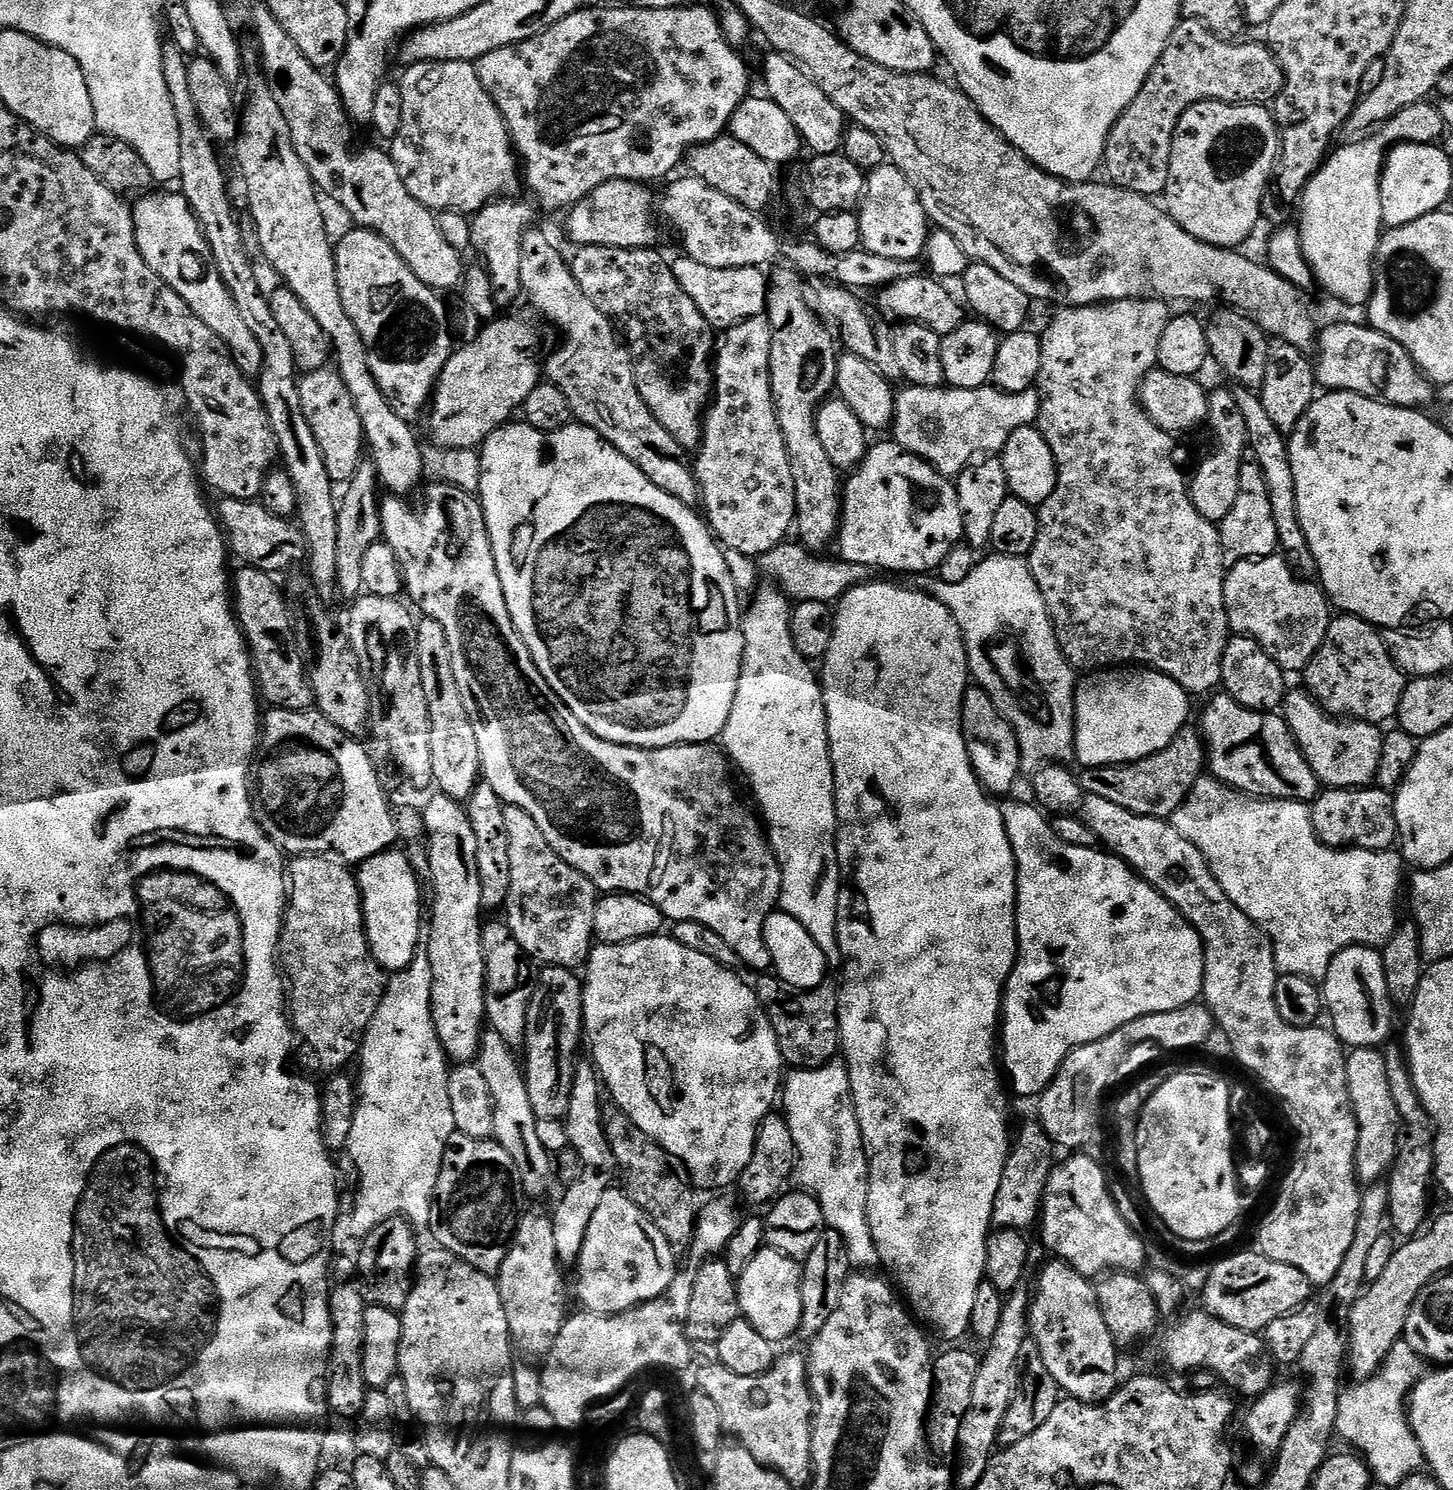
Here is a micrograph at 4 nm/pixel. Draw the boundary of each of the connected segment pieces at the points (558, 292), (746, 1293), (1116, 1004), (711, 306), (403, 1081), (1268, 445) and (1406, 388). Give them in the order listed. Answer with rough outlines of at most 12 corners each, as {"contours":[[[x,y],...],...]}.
{"contours":[[[546,233],[523,291],[564,335],[547,379],[654,486],[699,505],[686,449],[656,421],[615,323]],[[764,1246],[738,1277],[762,1338],[799,1333],[801,1265]],[[1000,813],[1018,955],[1002,1068],[1197,1003],[1204,944],[1125,860]],[[683,254],[674,278],[713,330],[767,313],[763,267],[702,266]],[[417,952],[360,1045],[352,1228],[432,1223],[457,1135]],[[1237,387],[1251,455],[1270,490],[1279,551],[1315,573],[1285,433],[1253,389]],[[1364,322],[1318,336],[1316,382],[1399,408],[1437,392],[1401,344]]]}

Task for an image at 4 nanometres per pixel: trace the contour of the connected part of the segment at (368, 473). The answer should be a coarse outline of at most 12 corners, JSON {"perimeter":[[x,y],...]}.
{"perimeter":[[361,462],[338,514],[338,596],[364,592],[362,558],[382,536],[382,485]]}

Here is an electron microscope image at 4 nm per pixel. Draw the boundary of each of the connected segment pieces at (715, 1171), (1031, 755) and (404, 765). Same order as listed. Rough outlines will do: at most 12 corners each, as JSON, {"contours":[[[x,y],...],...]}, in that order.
{"contours":[[[671,935],[597,943],[607,1095],[697,1189],[737,1183],[784,1055]],[[1022,556],[937,583],[1025,769],[1076,751],[1077,673]],[[360,598],[388,699],[376,740],[424,788],[433,783],[417,617],[396,598]]]}

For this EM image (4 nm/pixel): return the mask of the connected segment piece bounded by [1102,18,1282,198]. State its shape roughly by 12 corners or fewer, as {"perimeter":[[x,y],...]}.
{"perimeter":[[1181,19],[1110,130],[1111,183],[1159,197],[1191,104],[1267,105],[1264,42]]}

